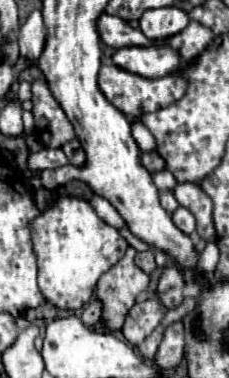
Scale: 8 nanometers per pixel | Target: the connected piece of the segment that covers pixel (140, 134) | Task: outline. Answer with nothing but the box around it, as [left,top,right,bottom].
[133,122,157,152]

